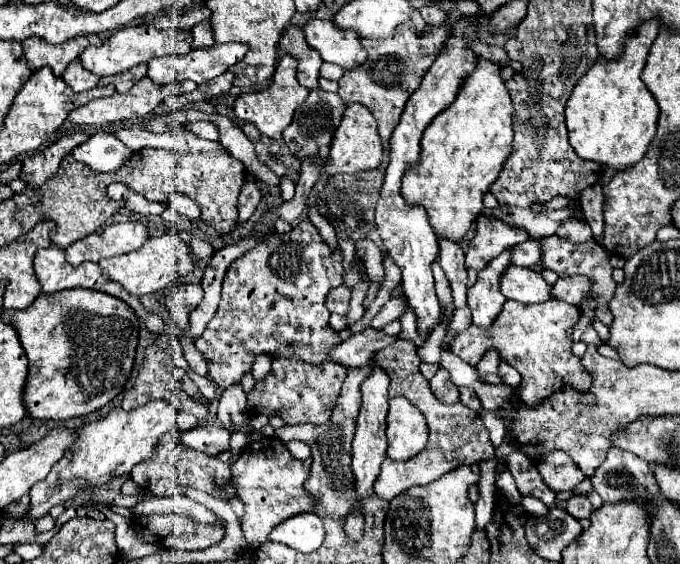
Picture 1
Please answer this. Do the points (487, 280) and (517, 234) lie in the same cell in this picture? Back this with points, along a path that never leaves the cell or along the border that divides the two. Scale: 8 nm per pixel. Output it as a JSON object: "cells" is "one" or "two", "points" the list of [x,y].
{"cells":"two","points":[[468,287],[473,286],[481,270],[484,270],[485,266],[488,266],[489,262],[493,261],[493,258],[510,249]]}

